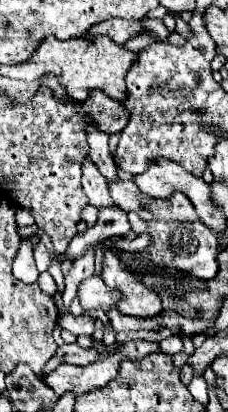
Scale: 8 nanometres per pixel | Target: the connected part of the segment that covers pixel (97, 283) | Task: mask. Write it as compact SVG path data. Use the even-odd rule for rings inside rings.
M93 275L93 277L85 279L79 285L77 297L79 297L81 307L85 311L91 311L91 309L103 309L103 311L107 311L109 307L113 307L117 303L117 299L121 295L117 291L111 291L109 287L105 287L105 283L103 283L101 277Z

